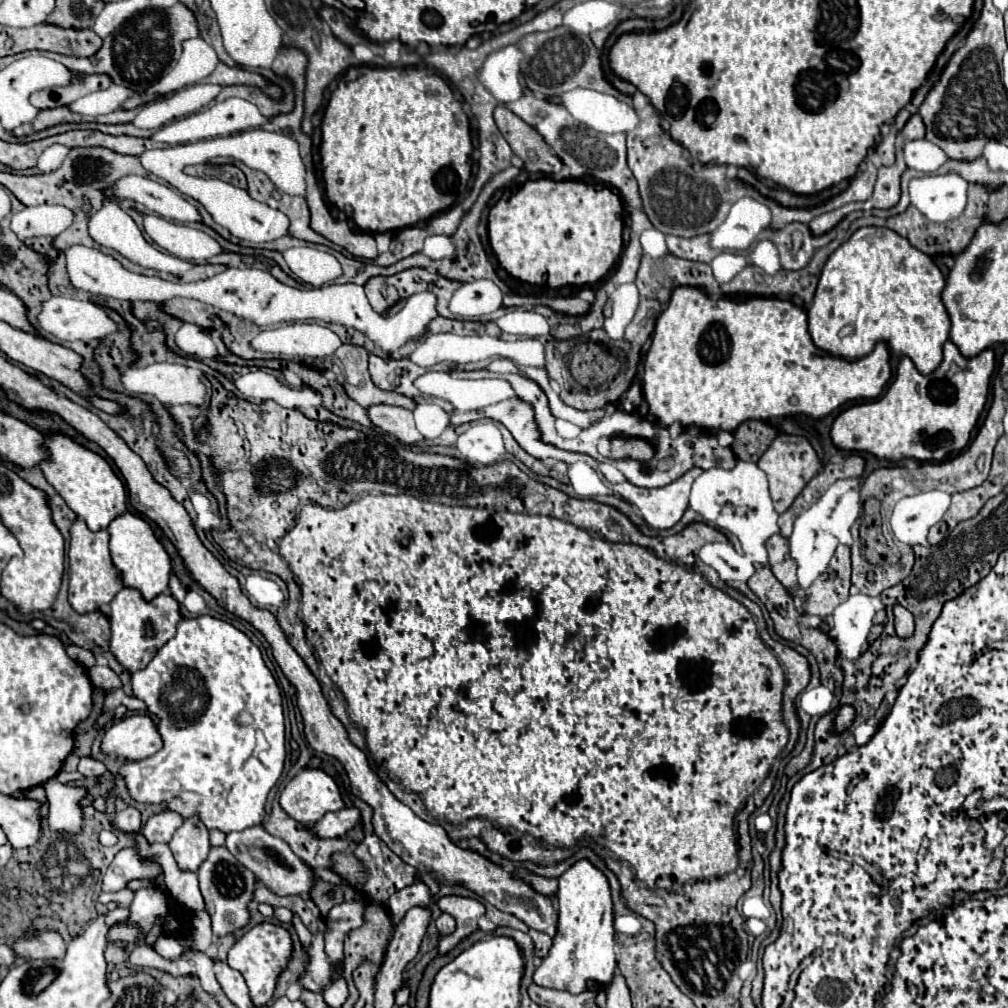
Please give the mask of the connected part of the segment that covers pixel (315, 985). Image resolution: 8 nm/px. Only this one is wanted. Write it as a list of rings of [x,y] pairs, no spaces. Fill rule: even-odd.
[[[324,929],[320,930],[308,949],[309,961],[305,975],[301,979],[303,987],[311,989],[311,991],[323,991],[329,985],[329,977],[331,977],[331,966],[324,951]]]

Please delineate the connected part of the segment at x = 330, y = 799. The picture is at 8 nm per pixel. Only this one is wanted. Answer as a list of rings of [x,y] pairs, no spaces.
[[[303,769],[299,771],[281,791],[281,809],[295,821],[311,827],[325,813],[339,811],[345,807],[341,791],[331,775],[323,769]]]

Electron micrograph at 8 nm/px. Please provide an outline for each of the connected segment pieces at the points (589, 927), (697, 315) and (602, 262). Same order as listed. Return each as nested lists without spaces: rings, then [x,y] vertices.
[[[579,859],[559,877],[559,933],[543,963],[537,967],[533,981],[539,987],[561,989],[569,993],[583,993],[587,979],[595,983],[609,983],[615,971],[615,927],[613,927],[613,899],[609,881],[601,869],[587,859]]]
[[[677,287],[671,295],[669,305],[665,307],[665,311],[659,315],[657,325],[655,325],[655,333],[651,339],[651,347],[649,347],[649,355],[645,357],[645,369],[643,369],[643,397],[649,403],[649,413],[653,413],[657,417],[657,421],[665,427],[669,427],[671,423],[679,421],[683,427],[691,427],[697,425],[701,429],[707,431],[735,431],[743,421],[749,419],[759,419],[759,421],[769,421],[773,417],[785,417],[785,415],[797,415],[797,413],[805,413],[811,415],[815,419],[821,419],[825,415],[829,415],[831,411],[835,411],[837,407],[841,407],[847,401],[857,401],[857,399],[875,399],[879,397],[879,393],[883,391],[883,387],[887,385],[887,381],[891,379],[891,365],[889,365],[889,347],[887,343],[877,343],[875,349],[855,361],[847,361],[843,357],[833,357],[825,351],[821,351],[807,329],[807,313],[805,309],[793,305],[791,301],[783,301],[777,297],[721,297],[721,299],[711,299],[705,291],[701,291],[699,287]]]
[[[549,177],[523,183],[513,195],[503,195],[489,211],[489,243],[499,265],[513,277],[535,285],[589,285],[599,281],[621,255],[623,247],[623,203],[609,187],[597,189],[583,179],[555,181]]]

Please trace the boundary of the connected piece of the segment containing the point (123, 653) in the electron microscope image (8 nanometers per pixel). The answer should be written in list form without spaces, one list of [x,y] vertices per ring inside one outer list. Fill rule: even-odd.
[[[123,587],[115,599],[111,601],[111,651],[125,669],[131,673],[147,667],[147,663],[155,657],[155,653],[175,635],[175,625],[181,621],[179,603],[169,593],[157,595],[147,603],[135,587]]]

